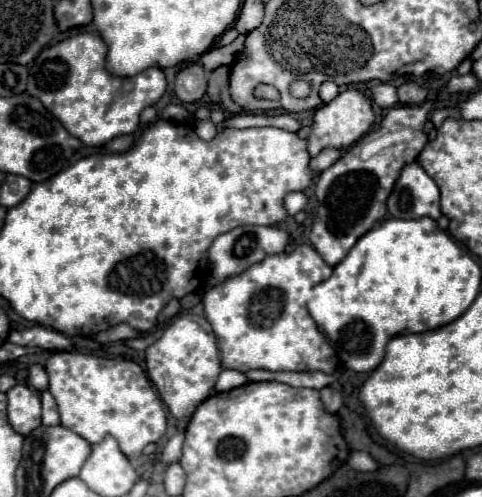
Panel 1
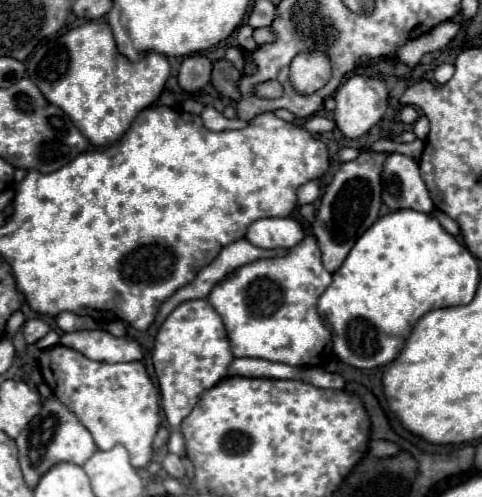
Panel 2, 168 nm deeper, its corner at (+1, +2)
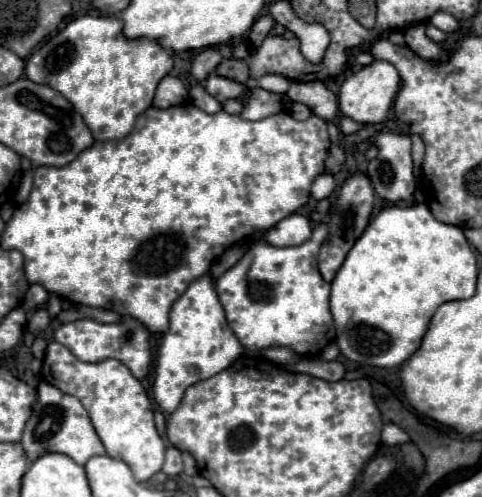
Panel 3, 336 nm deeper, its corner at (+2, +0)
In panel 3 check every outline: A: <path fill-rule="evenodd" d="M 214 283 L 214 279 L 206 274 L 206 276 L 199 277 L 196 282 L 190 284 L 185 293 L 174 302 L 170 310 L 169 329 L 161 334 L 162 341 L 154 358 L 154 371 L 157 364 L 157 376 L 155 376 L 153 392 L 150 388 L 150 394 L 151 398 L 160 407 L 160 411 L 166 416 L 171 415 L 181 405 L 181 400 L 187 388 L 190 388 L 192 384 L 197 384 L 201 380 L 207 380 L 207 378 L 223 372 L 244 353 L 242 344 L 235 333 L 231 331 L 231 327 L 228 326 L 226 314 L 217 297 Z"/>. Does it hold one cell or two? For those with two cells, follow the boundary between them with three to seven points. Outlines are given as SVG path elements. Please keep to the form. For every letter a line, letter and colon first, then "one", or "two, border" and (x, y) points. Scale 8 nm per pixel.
A: one

